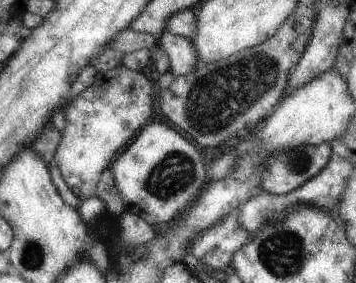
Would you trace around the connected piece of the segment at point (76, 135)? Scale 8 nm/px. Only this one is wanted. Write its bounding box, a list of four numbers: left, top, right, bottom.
[52,67,153,200]

